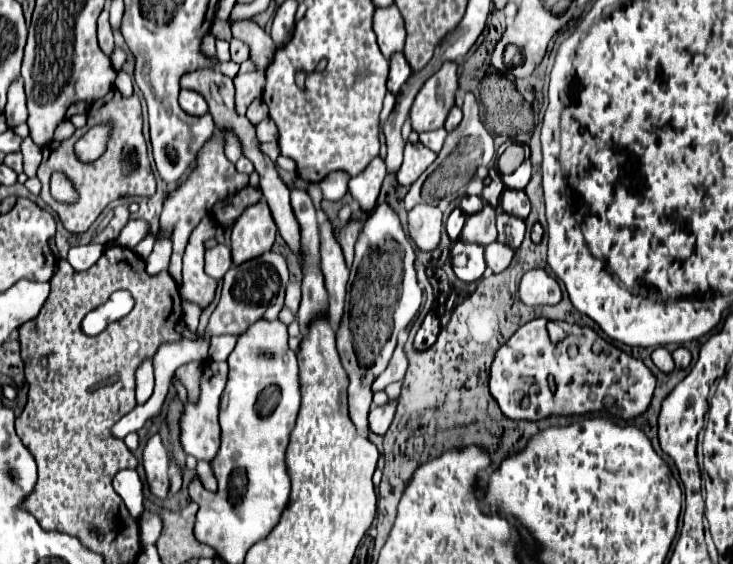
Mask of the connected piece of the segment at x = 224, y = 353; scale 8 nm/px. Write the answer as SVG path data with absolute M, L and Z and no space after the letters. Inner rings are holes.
M218 336L218 338L212 338L212 344L210 344L210 360L226 360L230 356L230 352L234 350L236 346L236 336Z

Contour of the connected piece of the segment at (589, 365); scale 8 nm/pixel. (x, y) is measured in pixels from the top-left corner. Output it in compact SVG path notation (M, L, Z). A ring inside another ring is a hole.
M536 318L520 326L492 360L488 388L506 418L542 420L550 414L608 412L630 420L650 406L656 378L642 360L606 342L592 328L566 322L562 322L562 328L570 336L560 344L552 344L546 322L546 318Z

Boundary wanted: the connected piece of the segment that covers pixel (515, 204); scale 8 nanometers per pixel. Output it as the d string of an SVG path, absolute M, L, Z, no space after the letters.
M504 190L500 198L500 208L518 218L526 218L530 214L530 202L522 190Z

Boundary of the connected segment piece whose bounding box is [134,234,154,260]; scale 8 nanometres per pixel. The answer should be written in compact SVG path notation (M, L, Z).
M148 234L144 240L140 240L140 242L136 244L134 252L136 252L140 258L144 258L144 260L146 260L146 256L148 256L148 254L150 254L150 250L152 250L152 246L154 246L154 234Z

